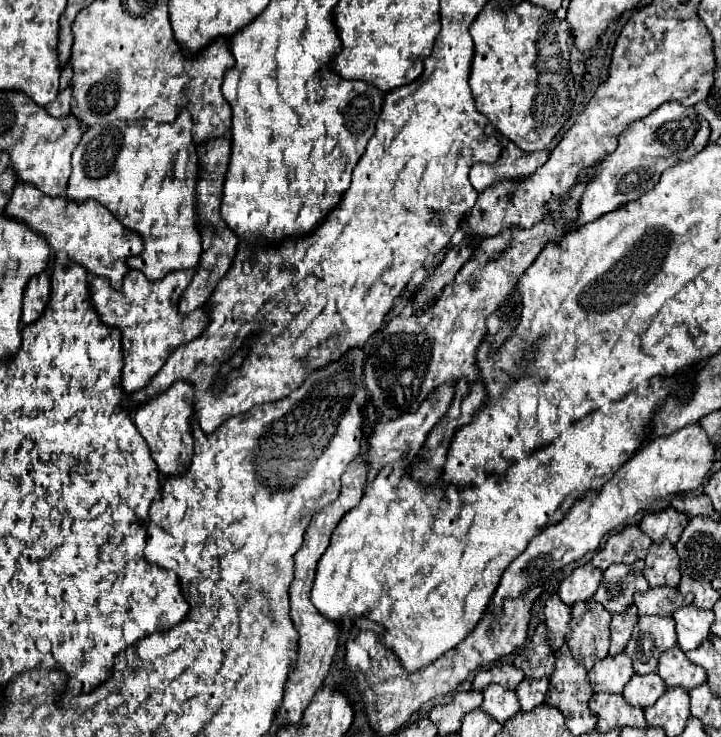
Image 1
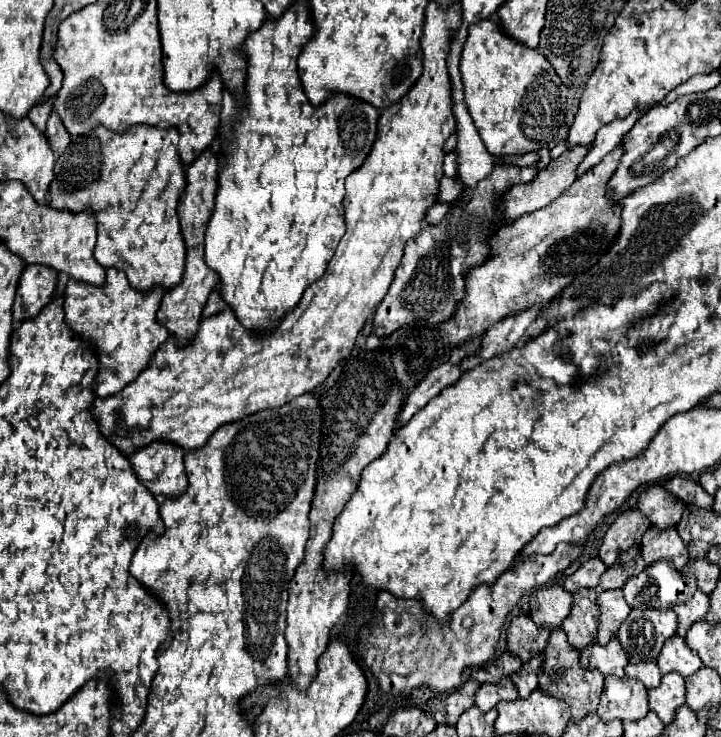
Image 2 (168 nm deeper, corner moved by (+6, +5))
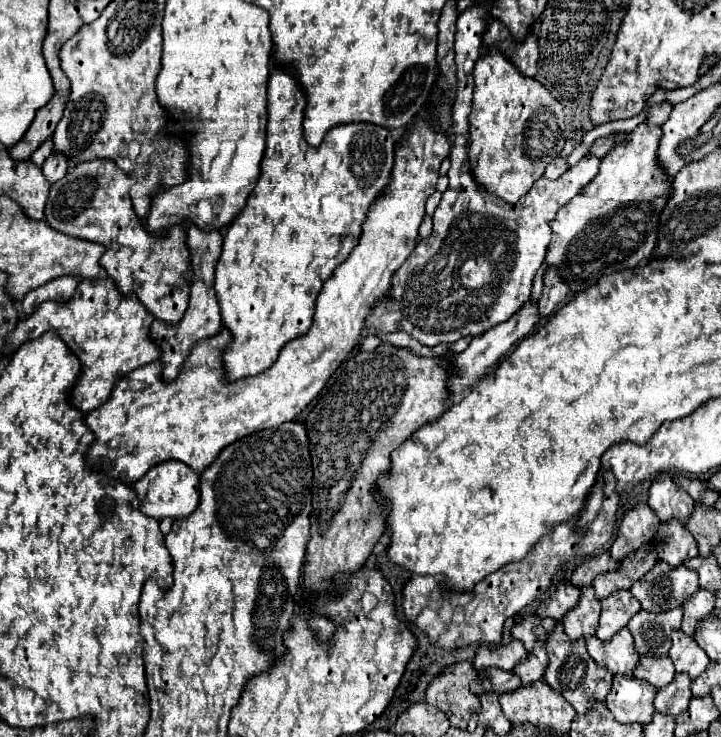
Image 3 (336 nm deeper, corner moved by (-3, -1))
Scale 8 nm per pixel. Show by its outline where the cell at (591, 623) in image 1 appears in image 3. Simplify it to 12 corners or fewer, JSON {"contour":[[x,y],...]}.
{"contour":[[584,586],[562,622],[570,640],[596,636],[600,602]]}

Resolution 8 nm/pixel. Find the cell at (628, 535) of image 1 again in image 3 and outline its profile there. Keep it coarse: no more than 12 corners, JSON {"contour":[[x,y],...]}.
{"contour":[[648,504],[624,514],[610,548],[614,560],[646,546],[658,532]]}

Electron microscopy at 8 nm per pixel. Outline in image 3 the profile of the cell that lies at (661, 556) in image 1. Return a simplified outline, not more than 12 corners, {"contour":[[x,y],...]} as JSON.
{"contour":[[678,520],[660,524],[654,544],[672,568],[698,556]]}

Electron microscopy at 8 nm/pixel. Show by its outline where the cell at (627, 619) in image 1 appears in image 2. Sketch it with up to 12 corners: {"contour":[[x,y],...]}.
{"contour":[[617,590],[597,598],[597,642],[613,638],[631,612]]}

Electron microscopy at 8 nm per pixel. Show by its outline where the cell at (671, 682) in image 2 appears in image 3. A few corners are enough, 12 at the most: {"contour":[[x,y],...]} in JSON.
{"contour":[[690,676],[658,690],[656,710],[676,718],[692,698]]}

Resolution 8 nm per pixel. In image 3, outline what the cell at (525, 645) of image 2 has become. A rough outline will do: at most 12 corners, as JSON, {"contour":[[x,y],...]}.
{"contour":[[524,618],[514,624],[512,636],[532,652],[538,640],[550,636],[552,618]]}

